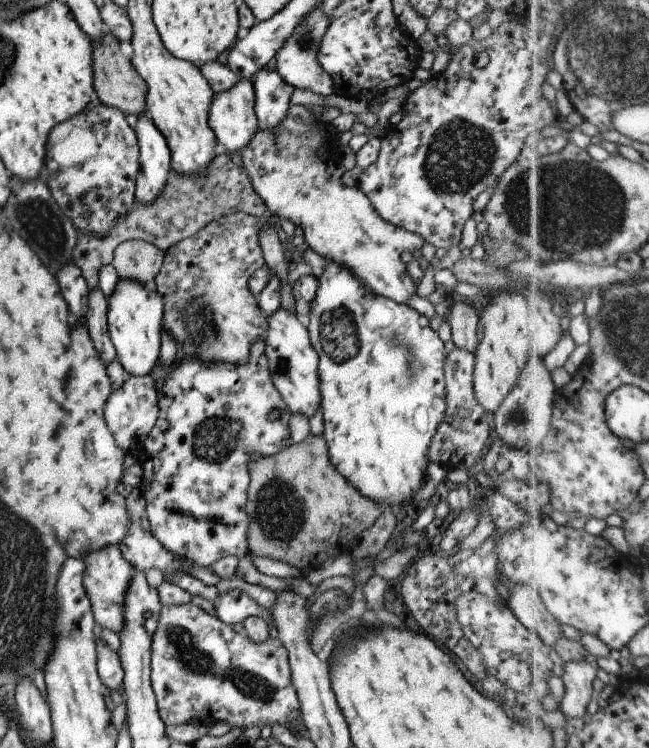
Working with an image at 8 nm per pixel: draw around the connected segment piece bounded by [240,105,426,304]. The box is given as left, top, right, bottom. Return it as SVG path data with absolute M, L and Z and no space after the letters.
M291 105L286 118L278 126L278 132L258 130L250 140L250 144L240 152L243 169L250 177L254 192L258 193L260 200L266 205L268 215L276 220L286 218L294 222L296 227L300 226L303 230L303 238L309 246L308 250L320 254L326 261L332 260L348 268L358 280L365 282L374 294L395 299L400 304L407 304L416 293L417 282L408 274L406 265L402 262L402 253L409 251L417 254L426 242L420 235L406 232L403 228L382 220L363 192L358 188L342 184L342 176L347 170L342 165L336 137L330 132L337 132L337 130L331 123L326 123L322 128L314 109Z

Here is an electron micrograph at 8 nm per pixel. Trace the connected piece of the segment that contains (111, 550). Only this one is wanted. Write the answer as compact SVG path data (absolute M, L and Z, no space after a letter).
M110 544L98 552L84 554L83 588L88 595L94 618L103 628L120 634L124 630L124 596L132 582L135 568L124 560L119 545Z

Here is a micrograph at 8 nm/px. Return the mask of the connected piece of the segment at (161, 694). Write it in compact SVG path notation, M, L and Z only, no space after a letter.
M188 602L188 604L178 604L178 606L164 606L158 618L158 628L152 636L151 644L151 684L157 700L157 708L165 726L179 726L198 720L200 723L212 725L215 722L227 722L233 729L241 731L247 726L264 727L266 725L280 724L281 726L292 726L294 720L303 724L300 704L297 692L291 680L291 668L289 664L288 651L284 648L279 637L264 640L264 642L252 642L248 635L232 630L231 625L224 624L216 615L209 614L202 607Z

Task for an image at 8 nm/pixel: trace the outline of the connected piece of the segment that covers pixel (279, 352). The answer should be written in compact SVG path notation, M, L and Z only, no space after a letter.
M278 308L268 317L268 328L264 332L266 356L272 374L272 384L282 396L291 414L304 414L312 418L320 406L320 381L318 376L319 356L314 350L309 332L298 320L295 312Z

